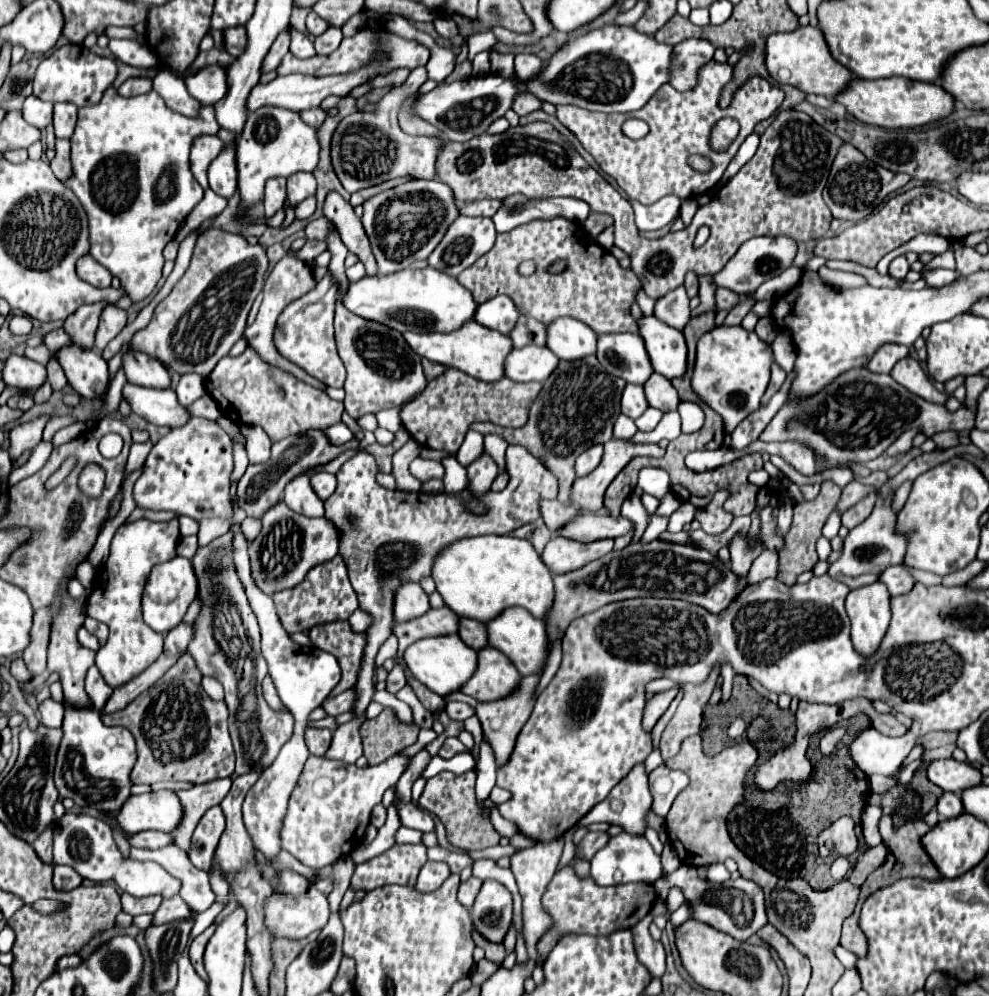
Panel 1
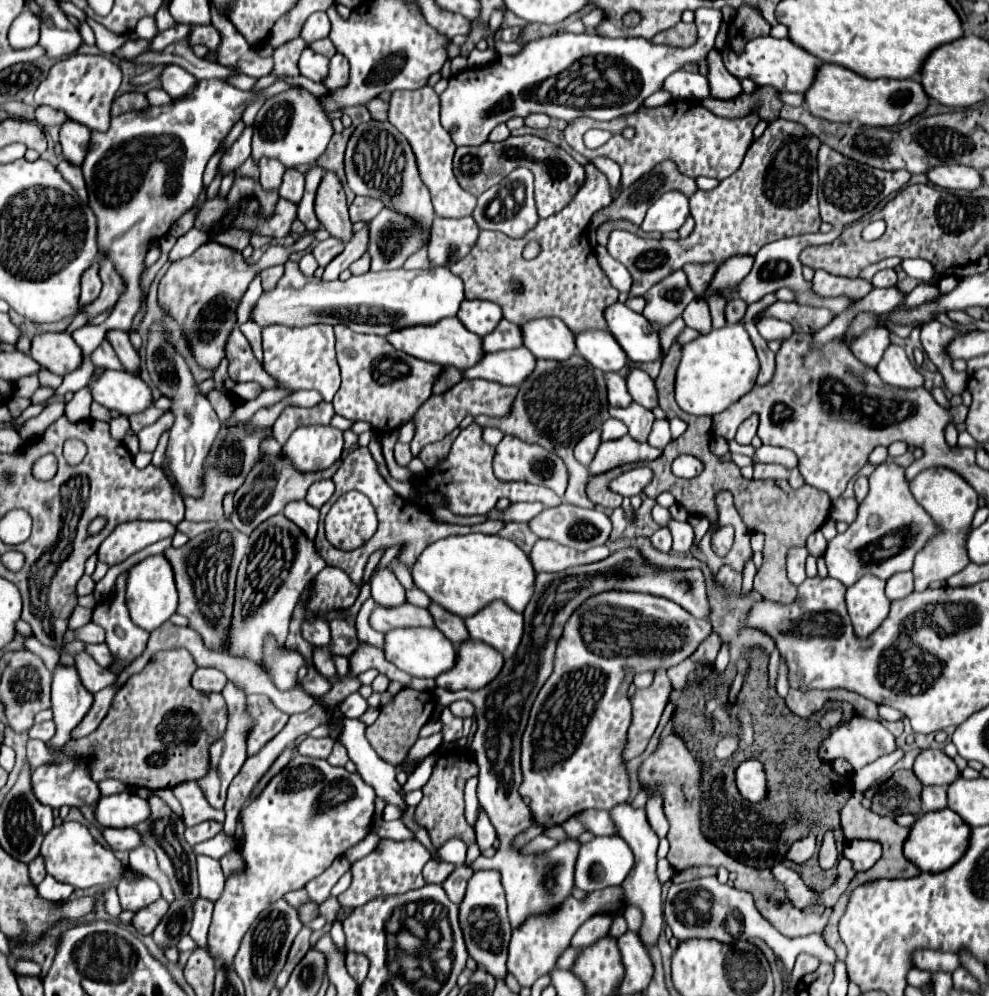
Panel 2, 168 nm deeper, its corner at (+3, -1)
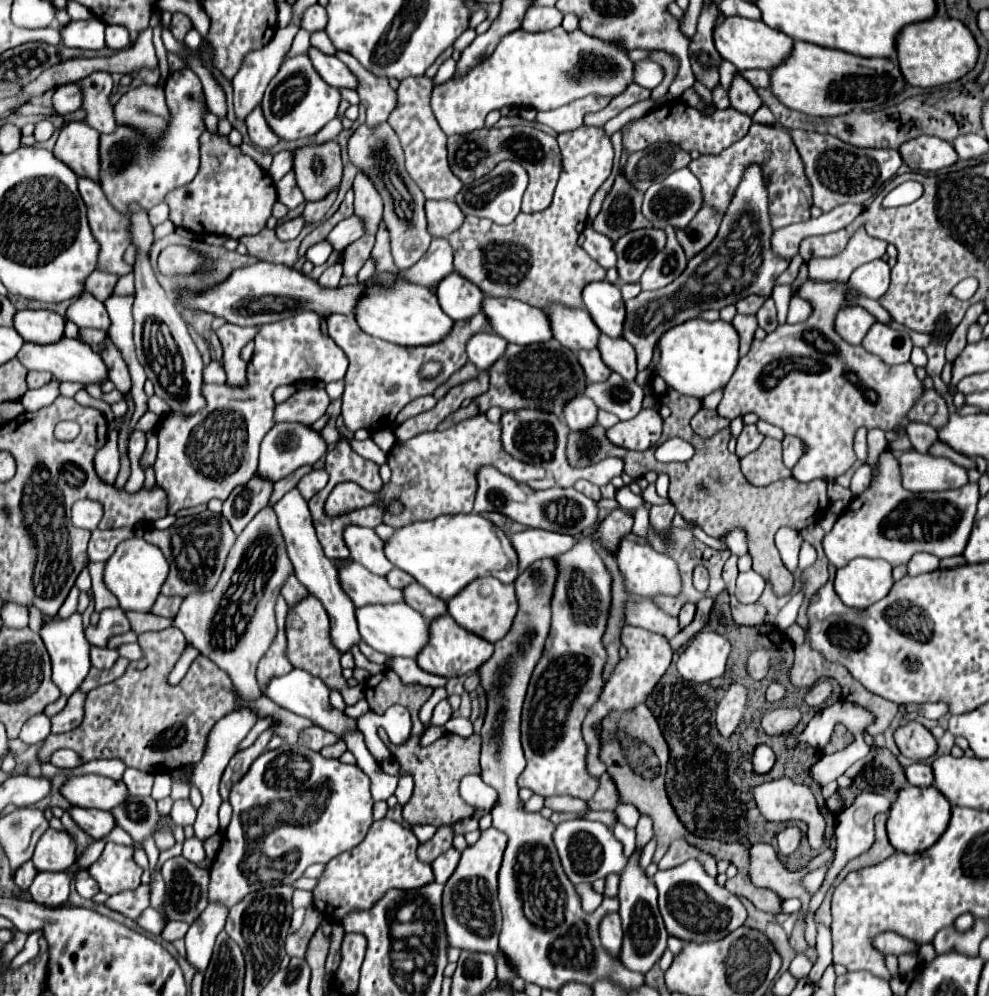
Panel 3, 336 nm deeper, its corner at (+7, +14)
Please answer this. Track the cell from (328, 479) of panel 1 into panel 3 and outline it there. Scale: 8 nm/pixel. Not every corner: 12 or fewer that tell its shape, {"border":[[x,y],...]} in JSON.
{"border":[[314,469],[300,479],[304,499],[314,497],[328,483],[326,469]]}

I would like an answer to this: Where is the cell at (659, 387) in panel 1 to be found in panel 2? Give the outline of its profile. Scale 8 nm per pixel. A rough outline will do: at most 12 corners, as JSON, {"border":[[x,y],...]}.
{"border":[[630,368],[626,388],[644,408],[658,404],[654,380]]}

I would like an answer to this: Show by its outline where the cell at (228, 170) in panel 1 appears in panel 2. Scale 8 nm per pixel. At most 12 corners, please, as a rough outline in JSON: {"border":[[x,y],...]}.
{"border":[[246,126],[240,138],[220,160],[222,174],[238,170],[250,156],[254,126]]}

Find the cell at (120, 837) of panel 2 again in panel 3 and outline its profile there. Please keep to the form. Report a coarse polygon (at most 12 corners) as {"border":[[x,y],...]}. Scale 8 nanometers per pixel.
{"border":[[70,809],[72,819],[94,839],[106,837],[116,819],[110,811]]}

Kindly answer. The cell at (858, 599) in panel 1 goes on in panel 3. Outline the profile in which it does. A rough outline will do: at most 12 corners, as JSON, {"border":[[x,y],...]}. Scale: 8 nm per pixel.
{"border":[[856,557],[836,571],[834,589],[846,607],[884,599],[892,565]]}

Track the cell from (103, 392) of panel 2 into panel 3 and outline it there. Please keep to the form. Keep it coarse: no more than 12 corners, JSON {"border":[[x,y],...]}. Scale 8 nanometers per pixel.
{"border":[[76,339],[30,345],[18,353],[28,371],[58,381],[102,385],[108,369]]}

